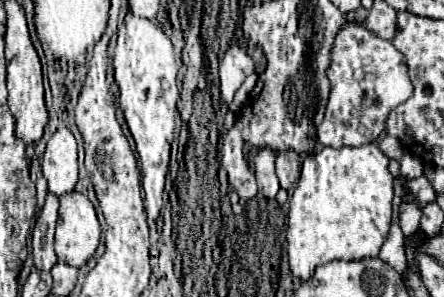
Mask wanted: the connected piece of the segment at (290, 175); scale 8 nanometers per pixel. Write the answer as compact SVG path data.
M294 150L278 152L276 156L276 174L279 184L284 190L294 188L294 184L298 182L298 176L300 176L300 166L302 166L302 158Z

